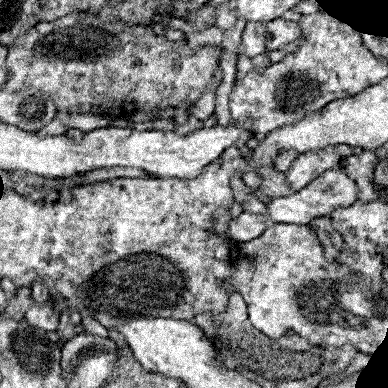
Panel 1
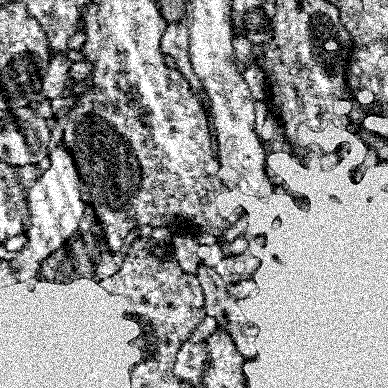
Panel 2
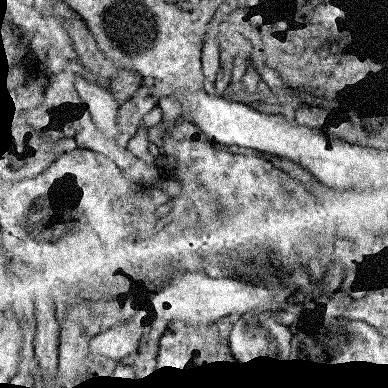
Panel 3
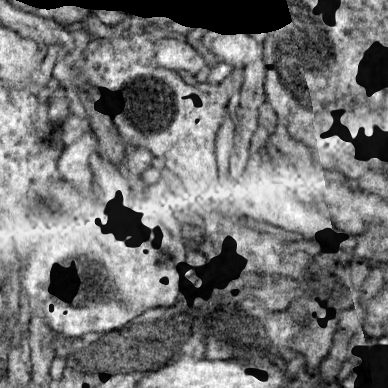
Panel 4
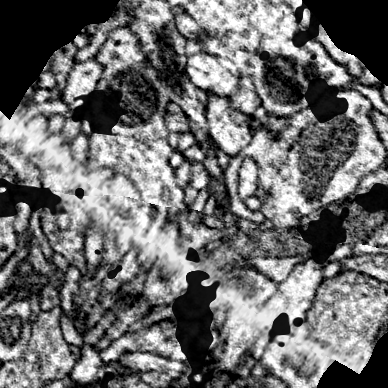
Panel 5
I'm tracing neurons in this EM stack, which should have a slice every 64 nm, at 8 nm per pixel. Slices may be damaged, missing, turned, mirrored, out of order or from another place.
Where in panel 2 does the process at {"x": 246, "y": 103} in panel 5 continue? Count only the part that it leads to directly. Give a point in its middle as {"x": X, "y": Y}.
{"x": 224, "y": 384}

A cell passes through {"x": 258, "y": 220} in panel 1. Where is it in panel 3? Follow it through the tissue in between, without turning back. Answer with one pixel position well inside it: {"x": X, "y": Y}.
{"x": 141, "y": 172}

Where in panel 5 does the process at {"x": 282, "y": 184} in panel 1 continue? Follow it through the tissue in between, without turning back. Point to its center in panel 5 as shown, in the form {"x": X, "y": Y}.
{"x": 319, "y": 156}

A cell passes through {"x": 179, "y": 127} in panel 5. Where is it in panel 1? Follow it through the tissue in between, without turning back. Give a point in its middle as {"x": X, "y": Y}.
{"x": 282, "y": 163}

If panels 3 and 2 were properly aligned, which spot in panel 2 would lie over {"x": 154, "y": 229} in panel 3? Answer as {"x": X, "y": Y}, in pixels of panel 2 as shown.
{"x": 133, "y": 232}

